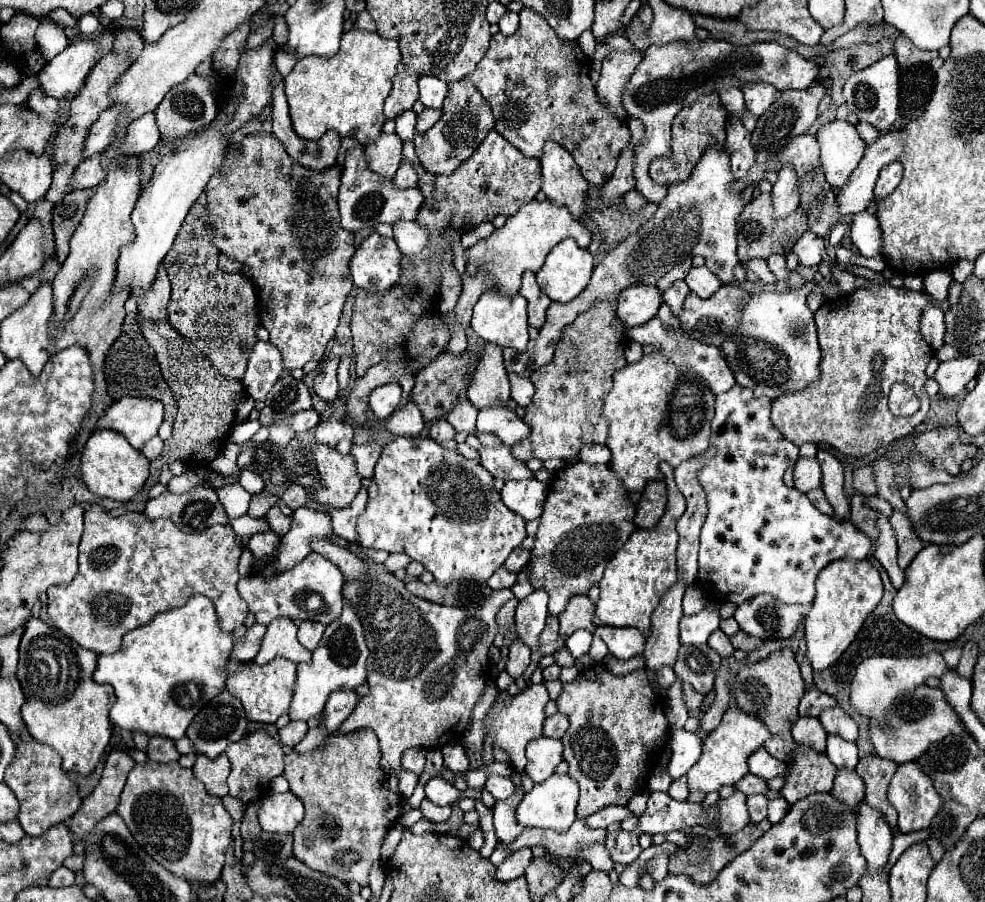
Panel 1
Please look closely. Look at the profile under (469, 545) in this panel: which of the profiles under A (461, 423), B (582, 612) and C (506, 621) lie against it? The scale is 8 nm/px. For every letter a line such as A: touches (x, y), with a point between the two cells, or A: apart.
A: apart
B: apart
C: apart

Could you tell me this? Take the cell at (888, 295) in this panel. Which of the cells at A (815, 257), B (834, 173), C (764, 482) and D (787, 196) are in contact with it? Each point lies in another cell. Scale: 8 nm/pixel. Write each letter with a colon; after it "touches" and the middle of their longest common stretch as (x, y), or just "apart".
A: apart
B: apart
C: touches (777, 428)
D: apart

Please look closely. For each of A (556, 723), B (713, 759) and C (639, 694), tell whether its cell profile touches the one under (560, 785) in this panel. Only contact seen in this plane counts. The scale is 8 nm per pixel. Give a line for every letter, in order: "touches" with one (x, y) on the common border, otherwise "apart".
A: apart
B: apart
C: touches (578, 792)

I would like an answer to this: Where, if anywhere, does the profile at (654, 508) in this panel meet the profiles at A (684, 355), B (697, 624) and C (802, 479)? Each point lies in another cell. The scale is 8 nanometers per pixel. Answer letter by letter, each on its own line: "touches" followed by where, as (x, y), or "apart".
A: apart
B: apart
C: apart

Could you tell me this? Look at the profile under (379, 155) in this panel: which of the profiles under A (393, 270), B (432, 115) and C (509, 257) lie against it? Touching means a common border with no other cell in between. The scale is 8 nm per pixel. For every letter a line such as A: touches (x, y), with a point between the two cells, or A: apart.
A: apart
B: apart
C: apart

